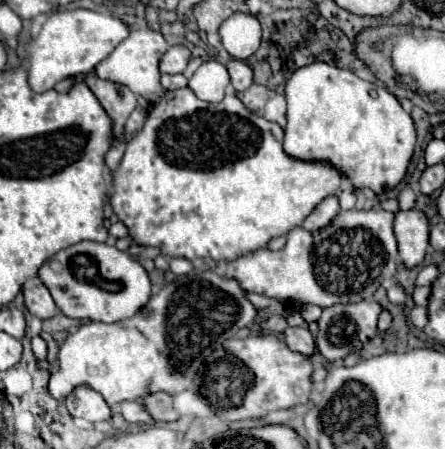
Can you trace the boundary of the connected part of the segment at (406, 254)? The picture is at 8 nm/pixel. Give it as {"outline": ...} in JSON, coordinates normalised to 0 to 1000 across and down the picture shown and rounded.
{"outline":[[[921,465],[894,470],[885,492],[885,519],[894,532],[894,563],[917,599],[953,581],[962,555],[962,492],[953,474]]]}

